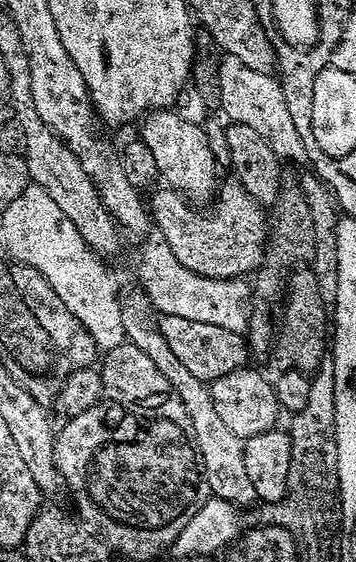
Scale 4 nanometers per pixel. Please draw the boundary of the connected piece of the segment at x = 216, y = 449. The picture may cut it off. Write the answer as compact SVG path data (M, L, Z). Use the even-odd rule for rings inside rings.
M143 289L126 292L122 300L121 321L126 342L137 345L141 353L146 353L153 360L153 365L169 377L169 383L177 389L181 401L185 401L185 409L189 409L189 417L193 421L193 433L197 433L197 445L203 458L203 472L209 481L209 489L216 499L224 499L236 505L243 503L255 503L256 495L253 484L249 481L248 471L245 469L245 453L243 452L244 440L233 433L225 421L217 414L217 405L213 403L211 389L208 384L201 382L184 363L173 355L173 349L169 347L169 341L159 331L157 312L150 297Z

